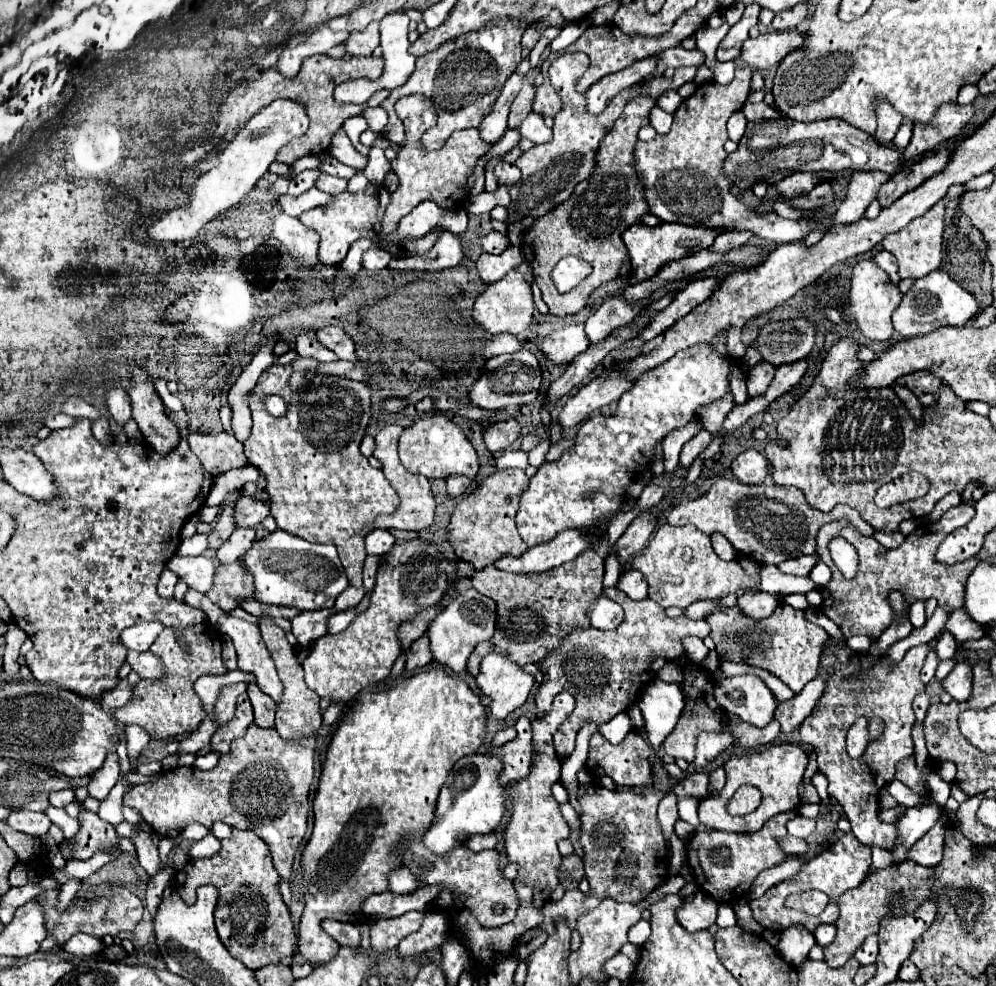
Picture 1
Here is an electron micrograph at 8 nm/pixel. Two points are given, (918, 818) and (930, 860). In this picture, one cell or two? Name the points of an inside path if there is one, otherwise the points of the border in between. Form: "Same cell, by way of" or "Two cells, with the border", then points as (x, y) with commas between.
Two cells, with the border (906, 860), (912, 845), (915, 845), (920, 840), (920, 837), (923, 837), (942, 815)

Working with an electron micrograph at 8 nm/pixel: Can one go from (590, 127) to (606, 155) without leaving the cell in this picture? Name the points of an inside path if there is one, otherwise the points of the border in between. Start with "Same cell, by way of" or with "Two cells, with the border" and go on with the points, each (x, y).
Two cells, with the border (589, 177), (591, 177), (592, 171), (595, 169), (596, 151), (602, 139), (606, 137), (610, 129), (613, 129), (617, 119)

